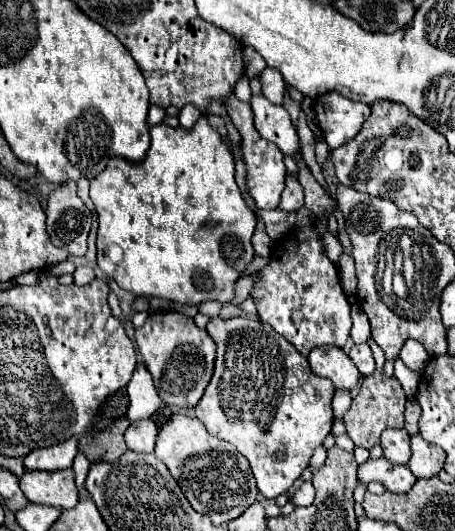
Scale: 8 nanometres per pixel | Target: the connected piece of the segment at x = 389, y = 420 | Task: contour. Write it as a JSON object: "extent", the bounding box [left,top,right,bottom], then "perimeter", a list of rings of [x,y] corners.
{"extent":[343,340,407,448],"perimeter":[[[369,340],[369,346],[375,354],[375,364],[377,364],[375,372],[361,380],[359,394],[353,398],[351,408],[343,416],[349,438],[355,442],[355,446],[363,446],[363,448],[373,448],[375,444],[379,444],[379,436],[381,436],[383,430],[405,426],[405,402],[407,402],[407,396],[401,388],[399,380],[395,376],[387,378],[383,374],[383,364],[385,364],[383,350],[373,340]]]}

